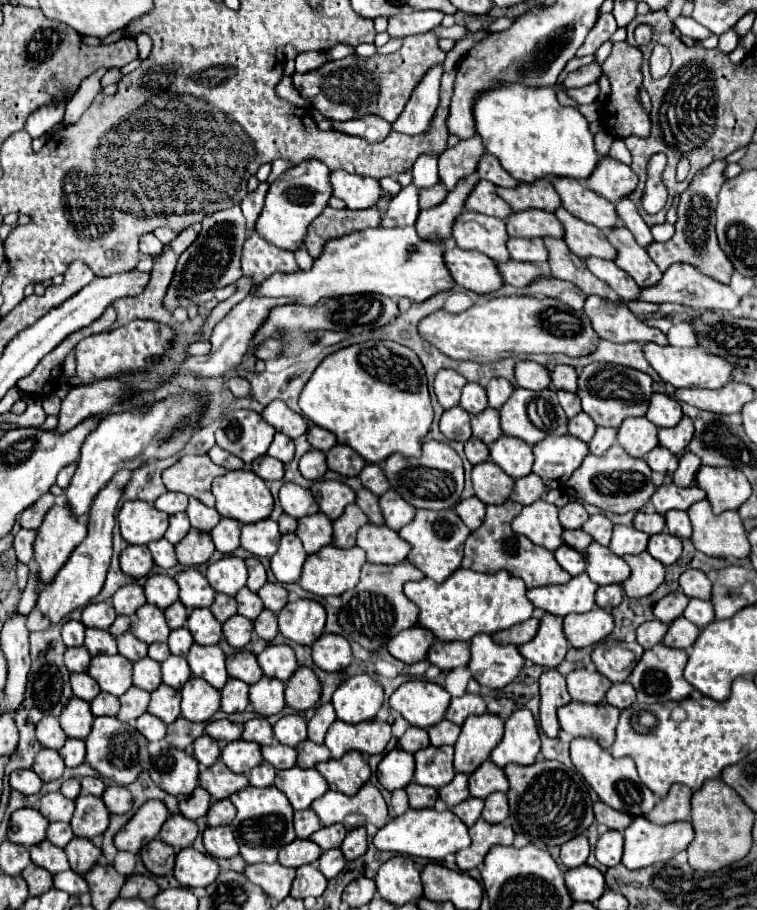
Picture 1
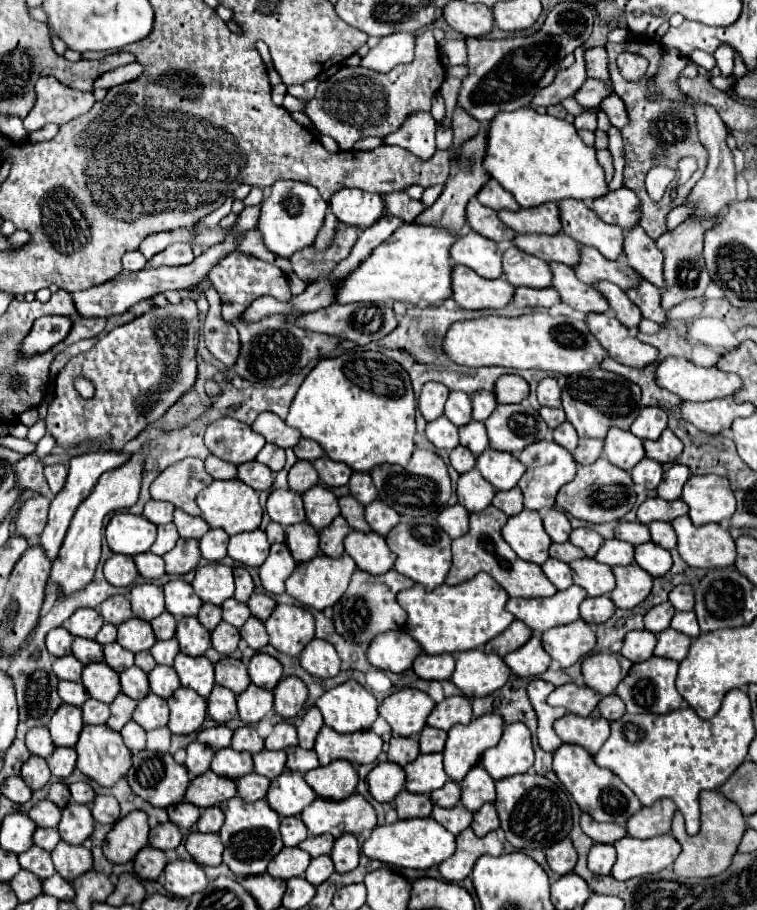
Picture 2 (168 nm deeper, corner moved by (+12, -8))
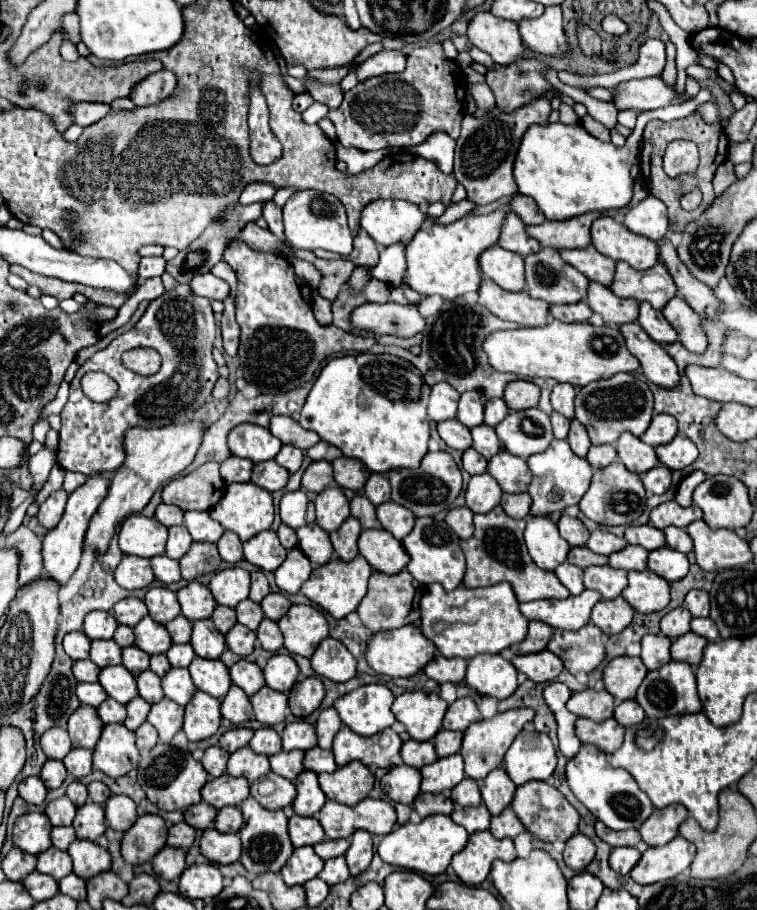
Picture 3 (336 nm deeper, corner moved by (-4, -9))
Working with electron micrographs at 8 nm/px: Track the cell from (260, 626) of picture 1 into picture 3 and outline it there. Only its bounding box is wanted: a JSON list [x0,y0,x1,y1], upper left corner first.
[256,619,282,651]

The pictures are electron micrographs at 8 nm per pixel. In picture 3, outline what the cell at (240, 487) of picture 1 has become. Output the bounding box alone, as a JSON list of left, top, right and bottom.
[210,483,274,541]

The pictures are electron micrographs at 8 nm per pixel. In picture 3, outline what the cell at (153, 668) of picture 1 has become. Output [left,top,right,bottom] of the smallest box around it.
[136,671,164,705]

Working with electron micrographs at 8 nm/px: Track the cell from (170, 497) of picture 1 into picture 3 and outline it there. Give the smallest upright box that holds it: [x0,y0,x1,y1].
[154,503,184,527]

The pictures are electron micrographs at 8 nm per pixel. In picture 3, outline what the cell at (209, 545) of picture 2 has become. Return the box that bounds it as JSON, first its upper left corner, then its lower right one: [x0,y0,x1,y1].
[216,531,242,563]

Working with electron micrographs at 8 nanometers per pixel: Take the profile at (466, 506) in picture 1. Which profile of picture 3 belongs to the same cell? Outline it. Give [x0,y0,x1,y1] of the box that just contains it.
[444,507,474,539]

